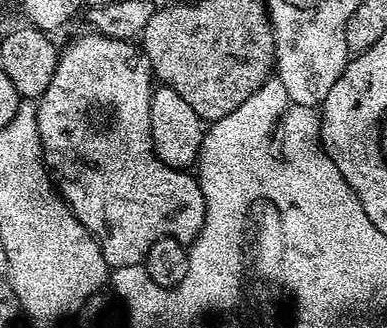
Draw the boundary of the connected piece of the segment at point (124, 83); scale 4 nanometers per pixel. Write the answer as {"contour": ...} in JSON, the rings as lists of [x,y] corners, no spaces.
{"contour":[[[97,33],[89,34],[76,36],[66,48],[64,46],[61,48],[56,73],[52,73],[52,81],[48,81],[48,89],[44,89],[41,99],[37,100],[36,110],[38,113],[38,133],[42,138],[42,158],[57,190],[65,199],[67,207],[97,239],[107,268],[136,267],[145,260],[148,249],[152,249],[152,245],[164,237],[178,239],[187,245],[193,243],[206,220],[206,198],[197,178],[189,170],[170,168],[162,163],[160,157],[154,152],[149,125],[149,107],[150,99],[156,88],[156,80],[151,72],[148,57],[142,52],[141,46],[128,39],[113,39]]]}

